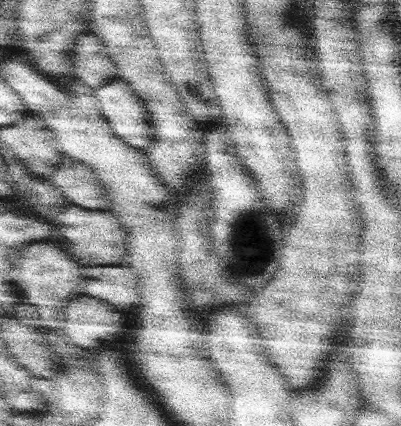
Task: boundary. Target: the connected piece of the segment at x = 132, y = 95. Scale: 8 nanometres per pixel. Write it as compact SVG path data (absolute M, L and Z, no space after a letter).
M119 78L98 87L98 97L101 99L102 112L109 117L114 132L125 140L126 144L144 151L152 144L154 127L150 109L146 100L138 96L138 90L130 80Z

